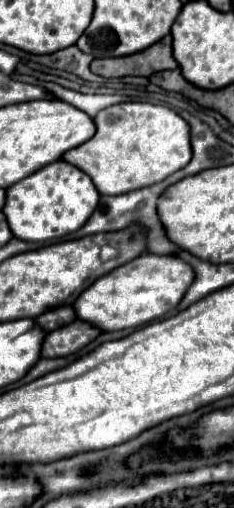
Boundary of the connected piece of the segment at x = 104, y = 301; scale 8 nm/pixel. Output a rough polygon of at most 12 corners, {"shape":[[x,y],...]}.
{"shape":[[142,254],[104,274],[72,308],[102,332],[174,308],[194,270]]}

